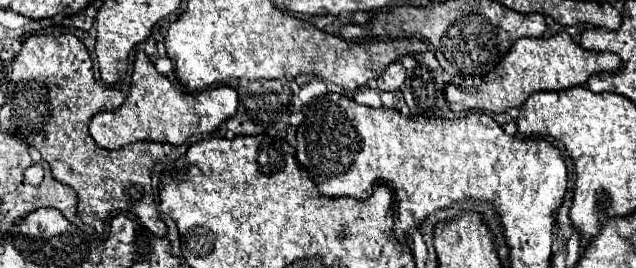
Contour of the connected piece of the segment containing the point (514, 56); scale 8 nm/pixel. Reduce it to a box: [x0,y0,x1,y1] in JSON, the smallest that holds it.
[444,31,620,113]

